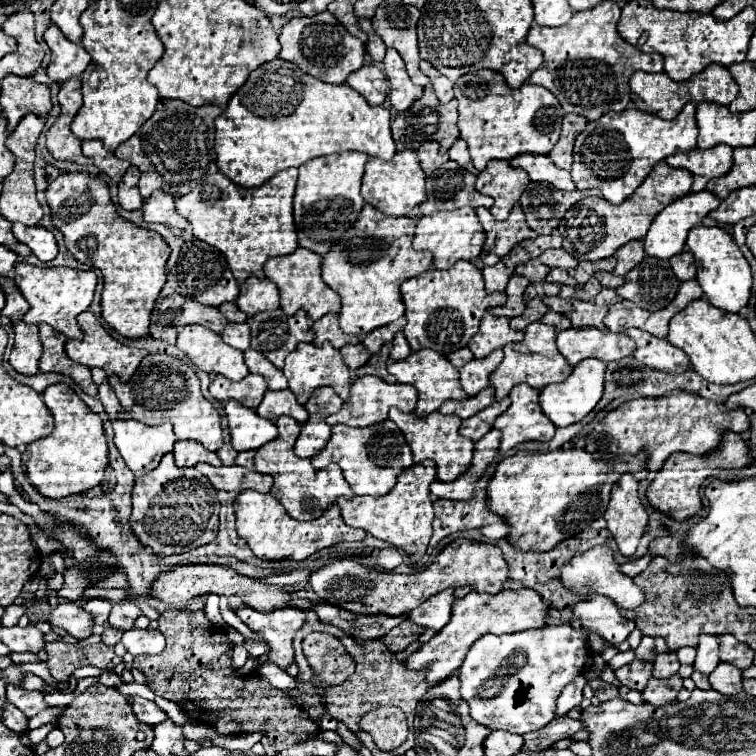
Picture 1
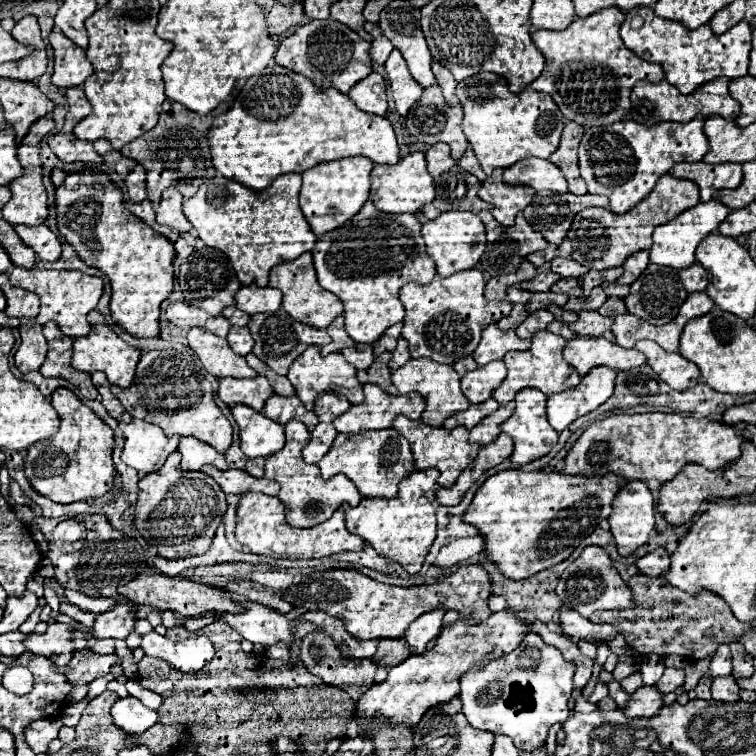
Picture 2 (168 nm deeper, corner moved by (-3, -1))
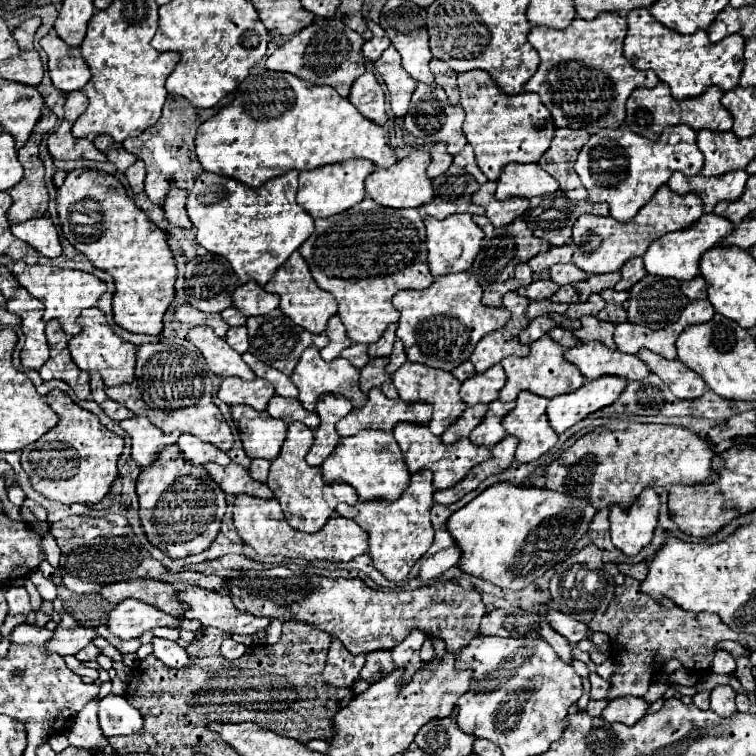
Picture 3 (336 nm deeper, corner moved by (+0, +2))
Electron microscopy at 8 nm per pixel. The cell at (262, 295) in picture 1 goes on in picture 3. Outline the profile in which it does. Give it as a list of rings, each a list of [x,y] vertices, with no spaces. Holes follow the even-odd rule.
[[[248,281],[236,287],[236,291],[232,293],[234,307],[240,309],[246,317],[270,313],[272,309],[278,307],[278,299],[280,297],[276,297],[276,293],[264,291],[256,281]]]

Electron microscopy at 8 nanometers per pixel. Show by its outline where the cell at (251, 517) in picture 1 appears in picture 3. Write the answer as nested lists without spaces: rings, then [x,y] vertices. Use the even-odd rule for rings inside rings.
[[[238,495],[234,501],[234,525],[238,535],[246,545],[250,545],[258,555],[284,555],[302,559],[330,559],[330,561],[350,561],[368,551],[366,533],[346,517],[330,517],[324,529],[316,533],[300,533],[284,521],[284,513],[276,499],[260,499],[250,495]]]

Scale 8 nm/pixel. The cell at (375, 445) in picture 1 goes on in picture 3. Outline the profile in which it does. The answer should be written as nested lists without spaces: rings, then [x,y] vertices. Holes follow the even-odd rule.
[[[364,429],[352,437],[342,437],[336,449],[322,463],[322,475],[326,483],[344,481],[352,485],[362,501],[372,499],[394,501],[402,495],[410,481],[408,467],[404,465],[404,457],[394,435],[382,429]]]

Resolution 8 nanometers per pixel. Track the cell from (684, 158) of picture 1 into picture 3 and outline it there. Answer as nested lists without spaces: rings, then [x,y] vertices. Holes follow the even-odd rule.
[[[746,171],[728,173],[724,177],[702,177],[702,175],[684,177],[684,173],[672,173],[668,187],[676,193],[688,193],[688,191],[700,193],[700,199],[704,203],[704,213],[712,213],[718,201],[738,199],[744,191],[746,179],[748,179]]]

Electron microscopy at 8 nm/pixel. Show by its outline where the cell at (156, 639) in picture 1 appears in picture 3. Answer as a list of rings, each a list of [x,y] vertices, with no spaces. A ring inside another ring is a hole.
[[[154,637],[152,647],[154,647],[152,655],[172,669],[184,669],[184,667],[192,665],[192,657],[186,653],[186,649],[180,647],[178,643],[174,643],[174,641]]]

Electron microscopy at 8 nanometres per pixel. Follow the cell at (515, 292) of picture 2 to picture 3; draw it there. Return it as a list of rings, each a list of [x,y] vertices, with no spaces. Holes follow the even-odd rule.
[[[510,291],[510,293],[506,293],[506,295],[504,295],[504,307],[512,313],[512,323],[514,323],[514,327],[516,327],[516,325],[520,325],[522,329],[526,327],[524,311],[526,311],[528,303],[530,303],[530,301],[528,301],[528,297],[518,295],[516,291]]]

